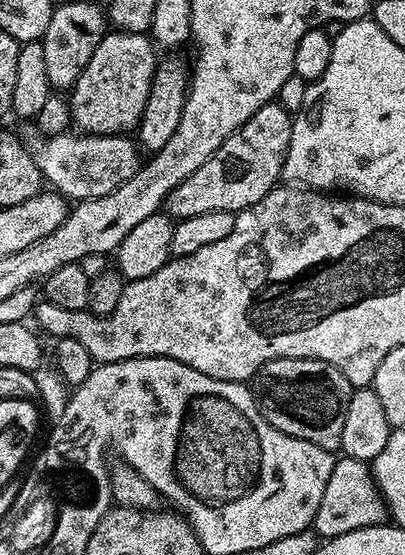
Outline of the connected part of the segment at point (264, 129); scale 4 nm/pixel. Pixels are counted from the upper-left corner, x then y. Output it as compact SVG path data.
M280 102L259 108L237 132L222 142L222 146L218 146L218 150L214 150L214 154L210 154L210 158L206 158L206 162L202 162L202 166L198 166L198 170L194 170L194 174L190 174L190 178L186 178L186 182L170 190L164 199L163 211L169 212L173 221L194 218L194 214L210 214L210 210L235 214L266 198L270 189L281 183L293 119L293 113L287 112Z

